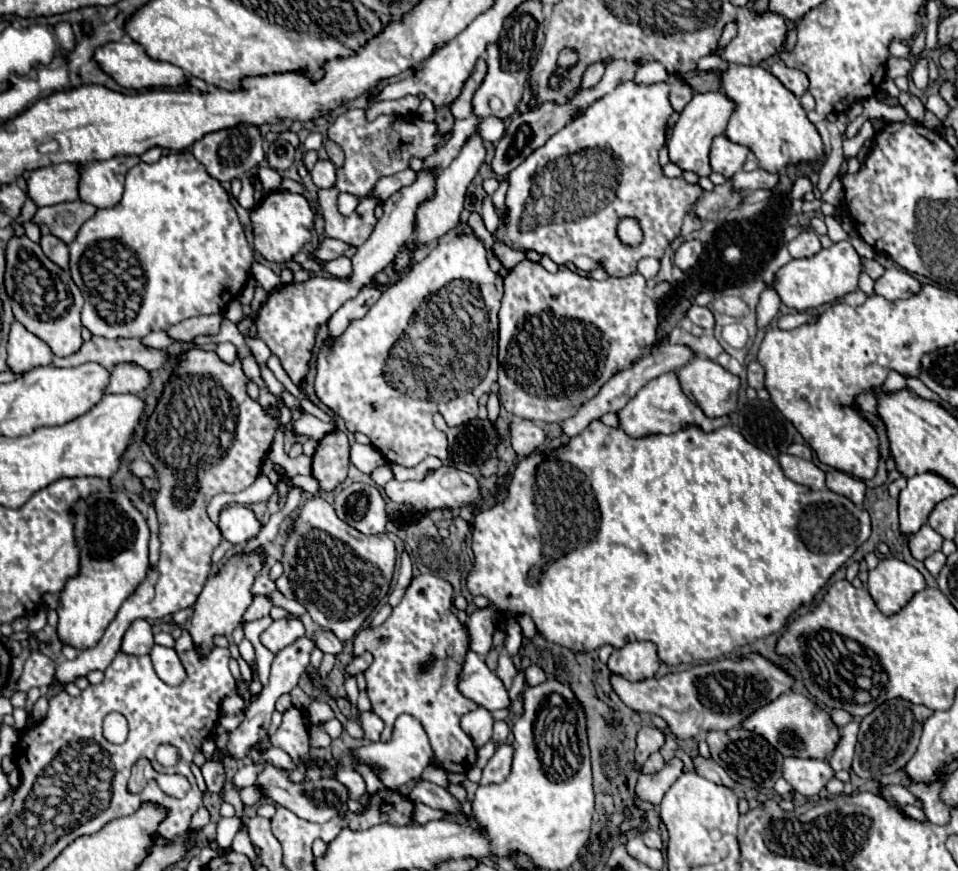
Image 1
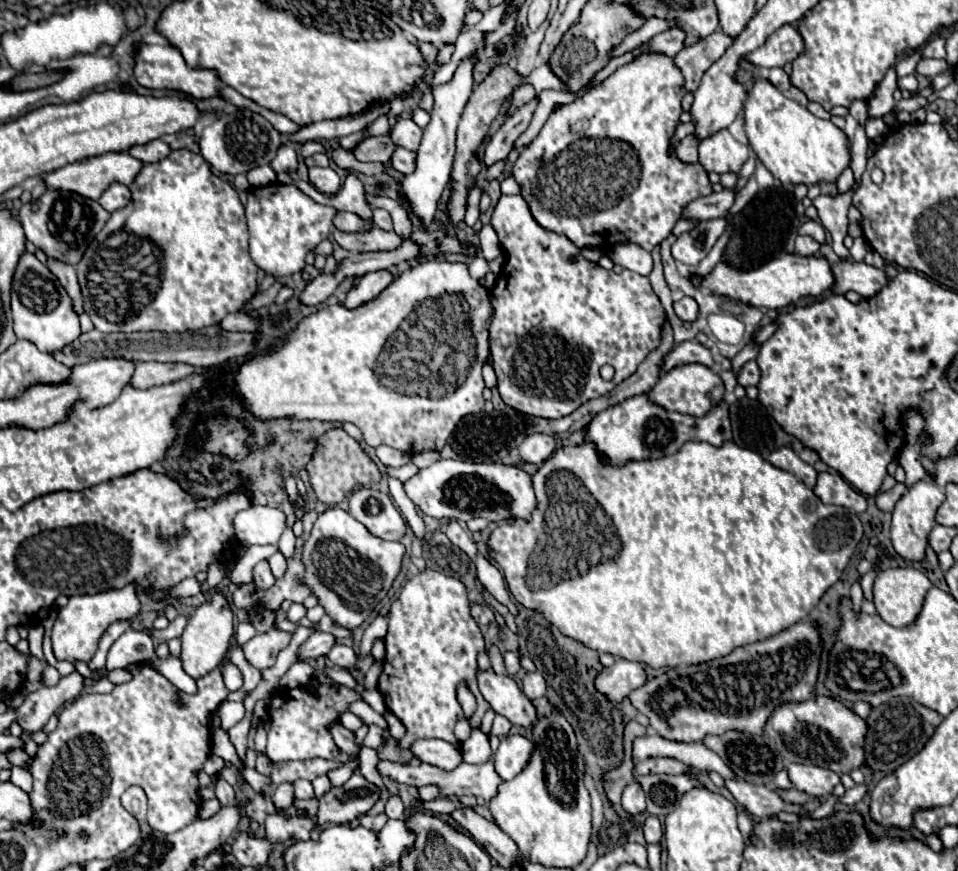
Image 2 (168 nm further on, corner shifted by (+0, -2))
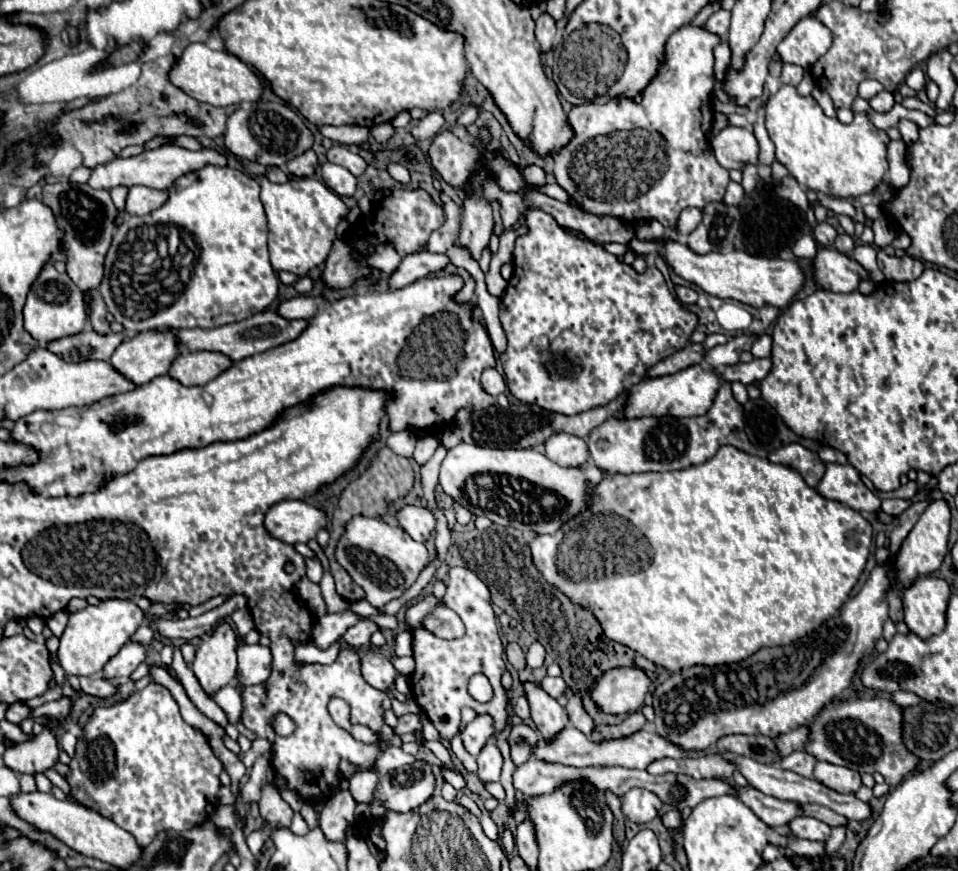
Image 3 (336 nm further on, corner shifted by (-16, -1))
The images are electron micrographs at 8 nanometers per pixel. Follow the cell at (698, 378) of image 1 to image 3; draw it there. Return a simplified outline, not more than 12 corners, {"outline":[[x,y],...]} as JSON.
{"outline":[[700,364],[632,386],[626,418],[706,414],[722,386]]}

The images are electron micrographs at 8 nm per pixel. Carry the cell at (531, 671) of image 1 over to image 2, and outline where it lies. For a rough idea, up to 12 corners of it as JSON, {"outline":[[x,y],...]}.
{"outline":[[526,673],[522,691],[530,699],[544,697],[544,677]]}

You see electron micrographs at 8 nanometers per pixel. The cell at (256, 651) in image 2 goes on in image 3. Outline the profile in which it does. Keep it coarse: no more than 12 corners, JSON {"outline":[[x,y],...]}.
{"outline":[[238,646],[238,680],[264,684],[272,674],[268,646]]}

